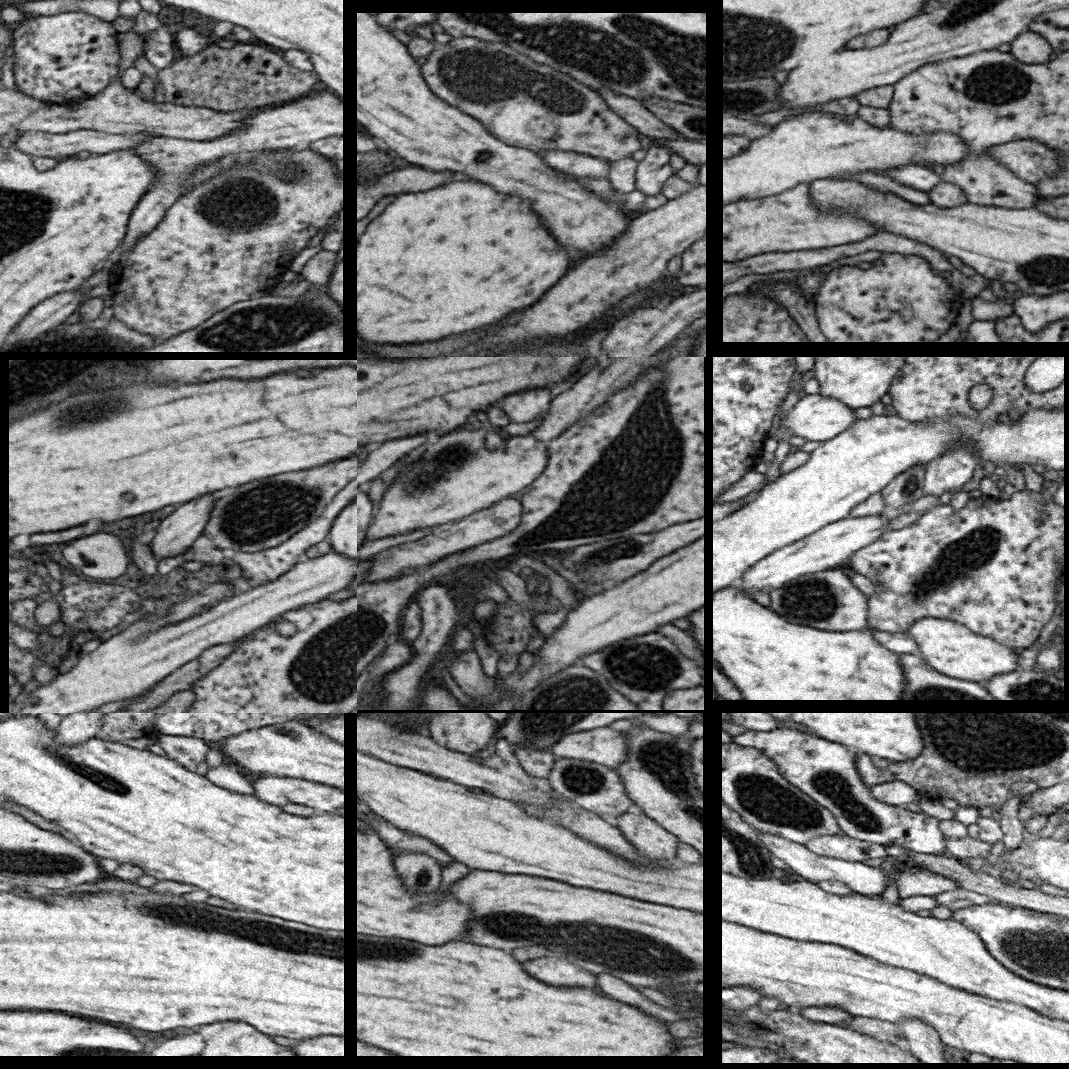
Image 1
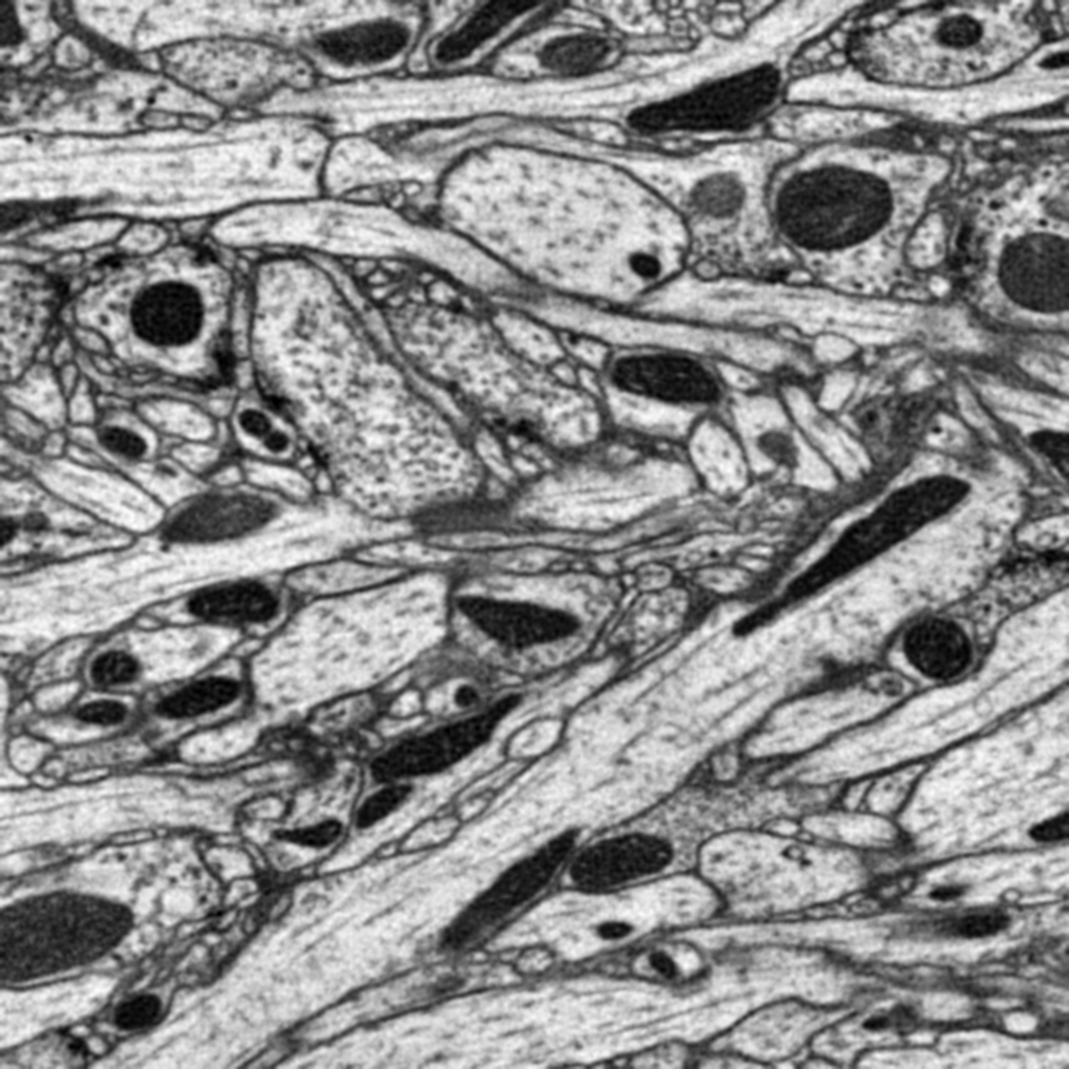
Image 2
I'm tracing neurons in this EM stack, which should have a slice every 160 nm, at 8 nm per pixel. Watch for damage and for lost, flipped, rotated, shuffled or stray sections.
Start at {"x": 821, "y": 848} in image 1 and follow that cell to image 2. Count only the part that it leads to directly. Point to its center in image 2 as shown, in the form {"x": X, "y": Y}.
{"x": 231, "y": 863}

